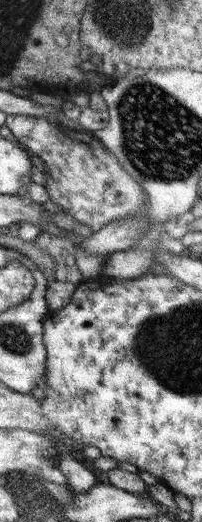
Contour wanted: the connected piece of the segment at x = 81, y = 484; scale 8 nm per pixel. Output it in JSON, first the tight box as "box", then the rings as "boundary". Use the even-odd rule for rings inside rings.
{"box":[57,447,98,493],"boundary":[[[63,447],[59,451],[57,466],[59,466],[64,482],[79,493],[87,493],[93,485],[98,483],[93,471],[89,471],[81,461],[75,459],[74,455],[72,456],[71,449]]]}

